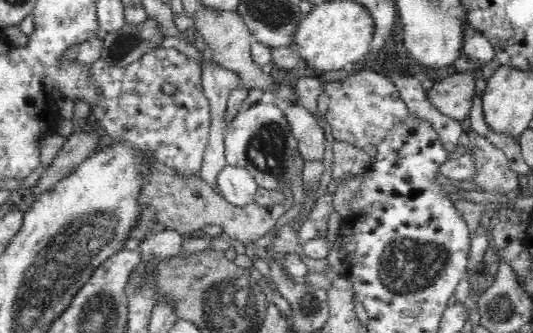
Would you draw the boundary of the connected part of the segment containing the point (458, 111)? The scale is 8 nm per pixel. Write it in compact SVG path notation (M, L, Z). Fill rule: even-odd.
M467 73L450 74L435 82L426 93L441 113L462 121L474 106L476 76Z

